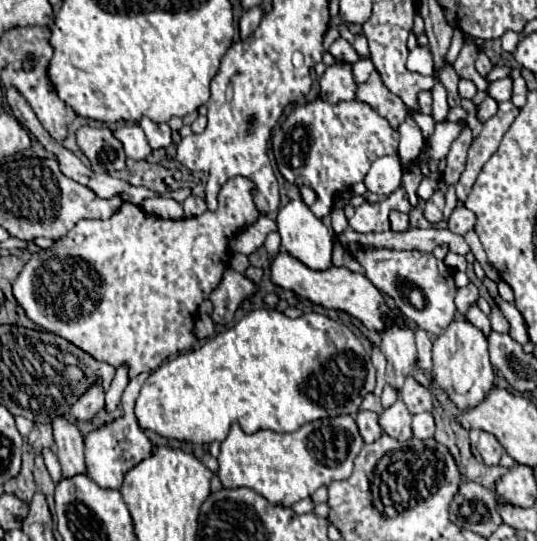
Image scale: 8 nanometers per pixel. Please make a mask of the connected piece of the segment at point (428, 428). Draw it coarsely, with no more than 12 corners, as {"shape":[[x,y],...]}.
{"shape":[[430,412],[416,414],[412,420],[414,438],[434,436],[434,418]]}

